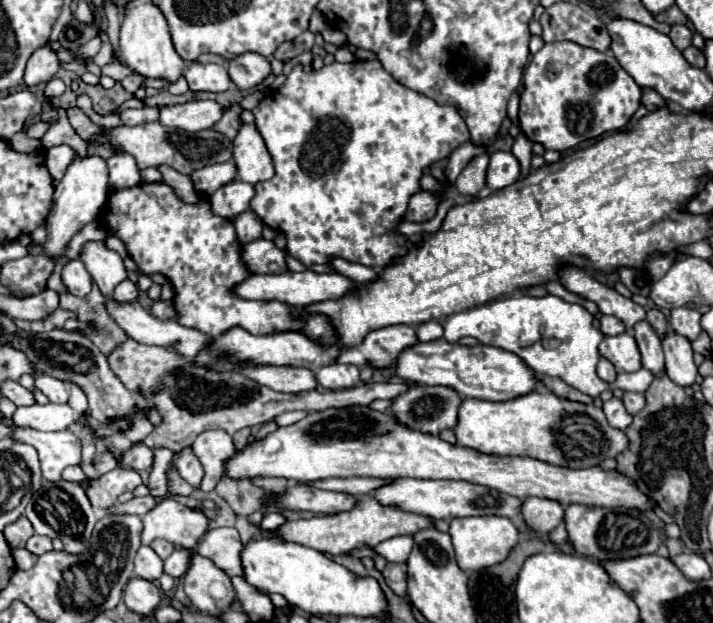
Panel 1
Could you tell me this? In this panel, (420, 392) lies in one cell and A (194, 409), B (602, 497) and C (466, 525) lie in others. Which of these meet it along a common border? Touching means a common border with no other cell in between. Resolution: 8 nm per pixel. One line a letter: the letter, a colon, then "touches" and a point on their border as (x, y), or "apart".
A: touches (405, 392)
B: touches (411, 426)
C: apart

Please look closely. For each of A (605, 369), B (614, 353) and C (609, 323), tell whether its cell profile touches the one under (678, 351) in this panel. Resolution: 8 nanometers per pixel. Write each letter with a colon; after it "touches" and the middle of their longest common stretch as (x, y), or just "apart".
A: apart
B: apart
C: apart

